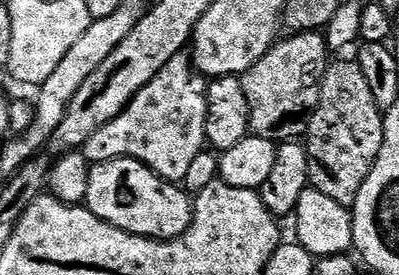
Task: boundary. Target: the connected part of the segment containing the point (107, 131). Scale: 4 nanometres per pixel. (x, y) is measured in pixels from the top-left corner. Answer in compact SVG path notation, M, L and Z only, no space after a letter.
M176 56L135 94L133 101L114 120L91 134L83 149L85 157L90 165L95 165L126 156L145 164L164 180L184 181L193 159L207 148L206 87L206 77L193 67L190 57Z

